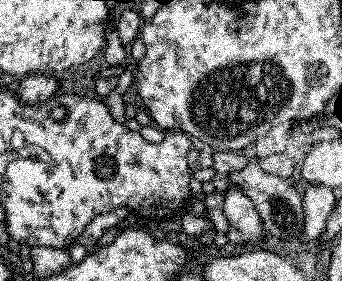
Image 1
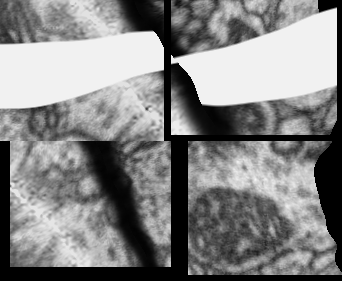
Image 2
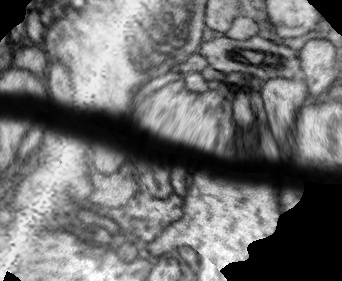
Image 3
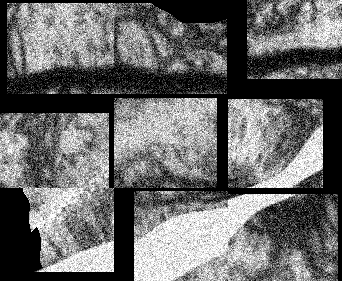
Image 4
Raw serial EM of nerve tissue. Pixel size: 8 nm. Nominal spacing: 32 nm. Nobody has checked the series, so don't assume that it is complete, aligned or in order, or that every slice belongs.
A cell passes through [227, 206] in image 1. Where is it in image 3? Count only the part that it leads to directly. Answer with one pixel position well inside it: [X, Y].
[279, 100]

